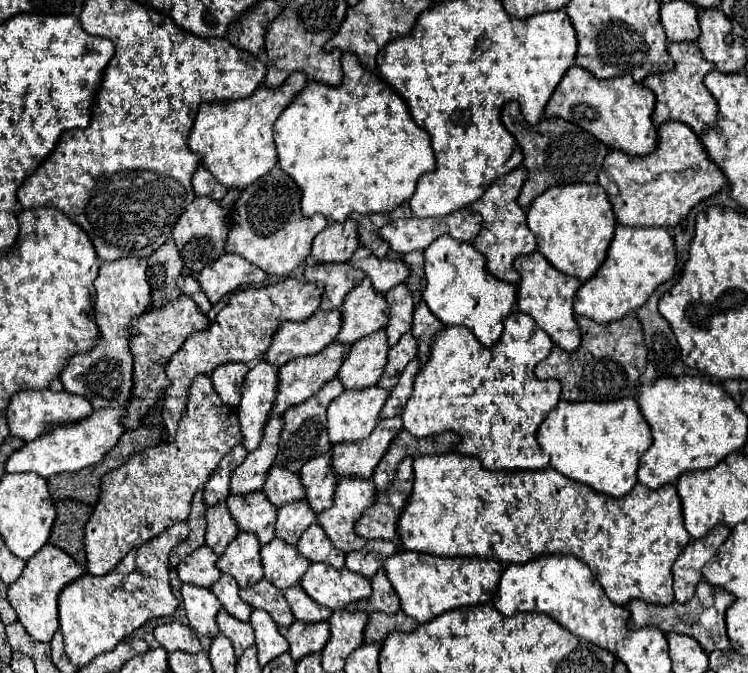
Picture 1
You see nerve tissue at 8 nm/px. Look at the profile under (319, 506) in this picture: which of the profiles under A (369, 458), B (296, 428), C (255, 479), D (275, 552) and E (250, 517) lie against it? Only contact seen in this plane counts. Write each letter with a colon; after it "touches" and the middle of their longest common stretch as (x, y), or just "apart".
A: touches (329, 466)
B: touches (312, 458)
C: apart
D: apart
E: apart

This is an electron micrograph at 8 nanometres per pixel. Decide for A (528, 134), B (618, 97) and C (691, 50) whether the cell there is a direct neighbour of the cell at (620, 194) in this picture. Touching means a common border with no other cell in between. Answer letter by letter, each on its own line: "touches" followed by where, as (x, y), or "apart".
A: touches (601, 165)
B: touches (638, 154)
C: touches (680, 122)

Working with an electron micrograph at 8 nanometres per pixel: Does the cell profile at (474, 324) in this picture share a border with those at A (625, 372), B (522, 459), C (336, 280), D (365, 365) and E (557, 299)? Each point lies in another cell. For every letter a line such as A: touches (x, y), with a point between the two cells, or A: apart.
A: apart
B: touches (476, 337)
C: apart
D: apart
E: touches (515, 296)

